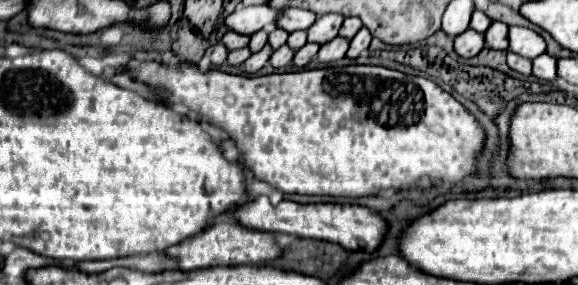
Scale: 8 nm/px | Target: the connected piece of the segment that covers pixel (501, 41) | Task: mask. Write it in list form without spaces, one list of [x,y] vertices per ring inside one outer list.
[[[494,22],[490,30],[484,34],[486,46],[494,50],[508,50],[508,26],[504,22]]]

